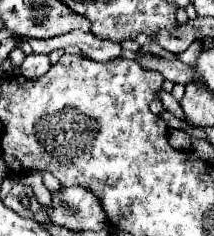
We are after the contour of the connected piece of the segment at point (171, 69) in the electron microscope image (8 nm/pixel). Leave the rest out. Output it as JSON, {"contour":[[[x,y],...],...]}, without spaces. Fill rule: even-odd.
{"contour":[[[138,52],[138,62],[142,66],[146,66],[148,70],[158,70],[164,74],[166,80],[170,82],[178,82],[178,84],[188,84],[188,82],[196,82],[194,80],[194,68],[190,68],[188,64],[180,62],[180,60],[148,60],[140,56],[142,52]]]}

